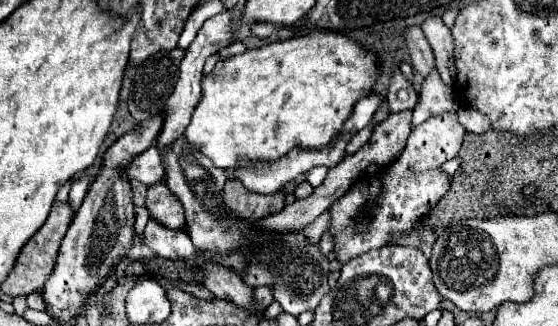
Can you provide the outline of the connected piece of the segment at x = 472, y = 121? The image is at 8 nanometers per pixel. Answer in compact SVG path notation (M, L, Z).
M461 106L459 112L457 112L457 116L459 116L459 124L461 124L467 132L483 134L483 132L489 132L489 130L493 128L493 122L491 122L485 114L477 112L475 108Z

